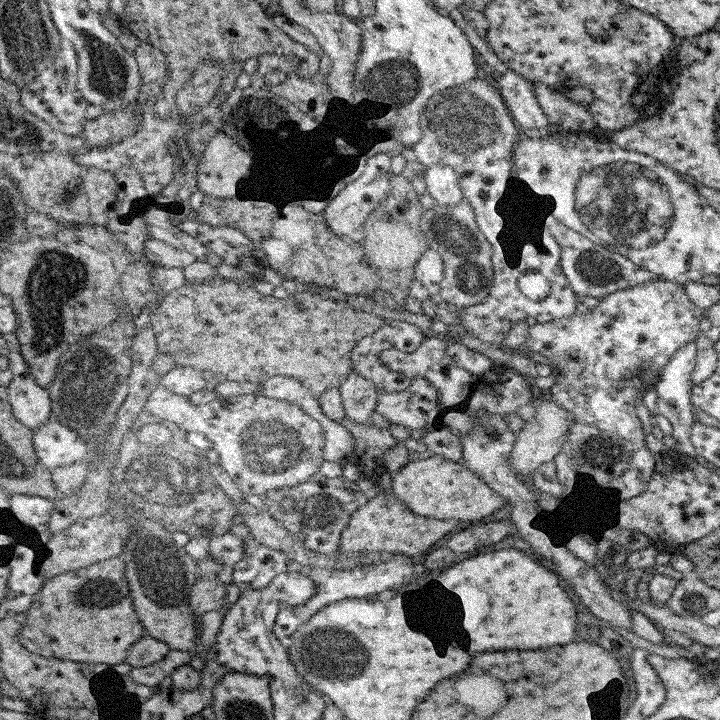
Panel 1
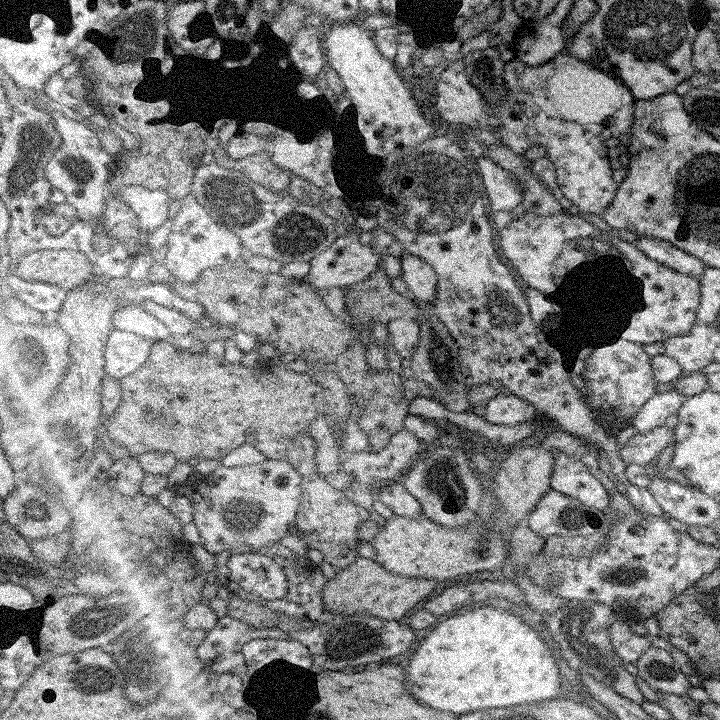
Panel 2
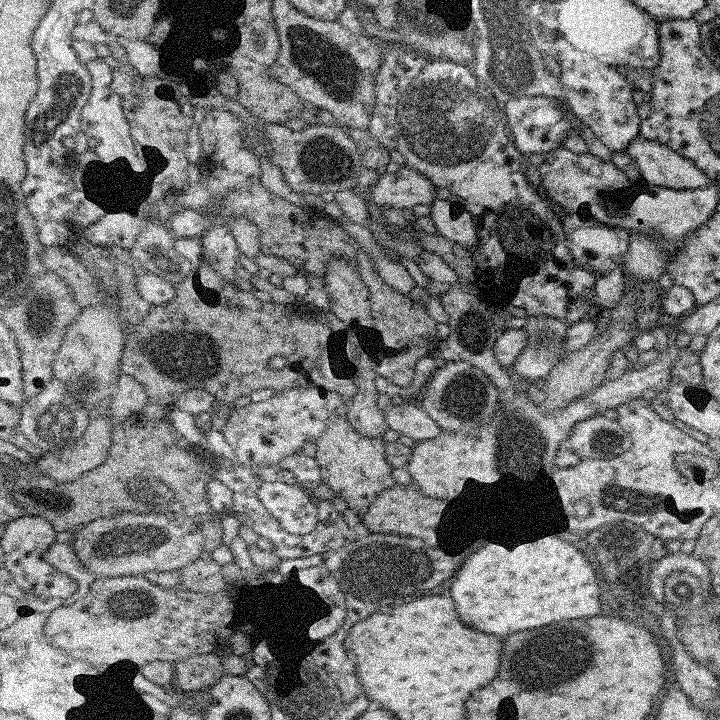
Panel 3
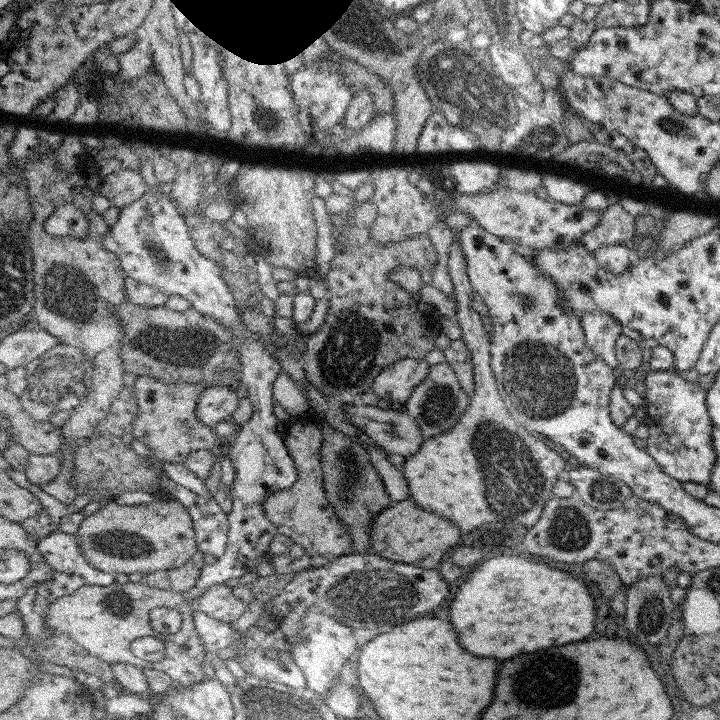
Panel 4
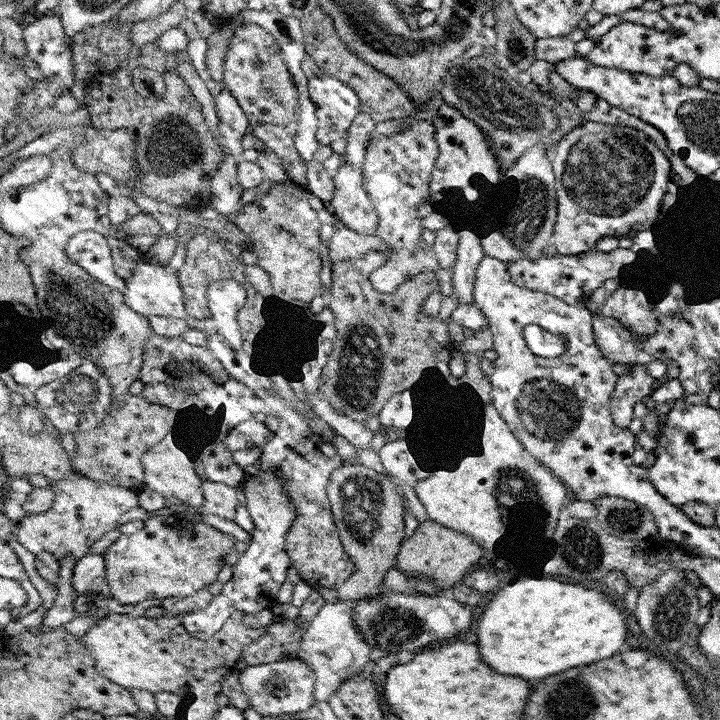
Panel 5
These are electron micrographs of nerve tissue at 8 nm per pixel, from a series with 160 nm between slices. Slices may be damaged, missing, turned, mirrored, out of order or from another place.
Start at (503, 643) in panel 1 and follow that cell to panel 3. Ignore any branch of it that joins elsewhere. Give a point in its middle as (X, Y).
(524, 579)

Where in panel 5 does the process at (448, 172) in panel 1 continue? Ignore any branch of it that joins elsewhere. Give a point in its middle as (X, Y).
(558, 408)

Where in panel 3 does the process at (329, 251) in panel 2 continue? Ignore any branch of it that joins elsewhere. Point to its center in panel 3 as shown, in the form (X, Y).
(406, 189)

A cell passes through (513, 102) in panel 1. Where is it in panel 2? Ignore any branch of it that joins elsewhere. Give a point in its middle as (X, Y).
(506, 195)

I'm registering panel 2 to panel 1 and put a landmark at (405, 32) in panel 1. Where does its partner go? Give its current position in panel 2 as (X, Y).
(367, 104)

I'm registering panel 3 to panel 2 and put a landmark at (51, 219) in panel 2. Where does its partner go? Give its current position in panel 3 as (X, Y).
(71, 158)

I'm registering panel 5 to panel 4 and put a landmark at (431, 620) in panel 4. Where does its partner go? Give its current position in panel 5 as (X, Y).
(443, 647)

